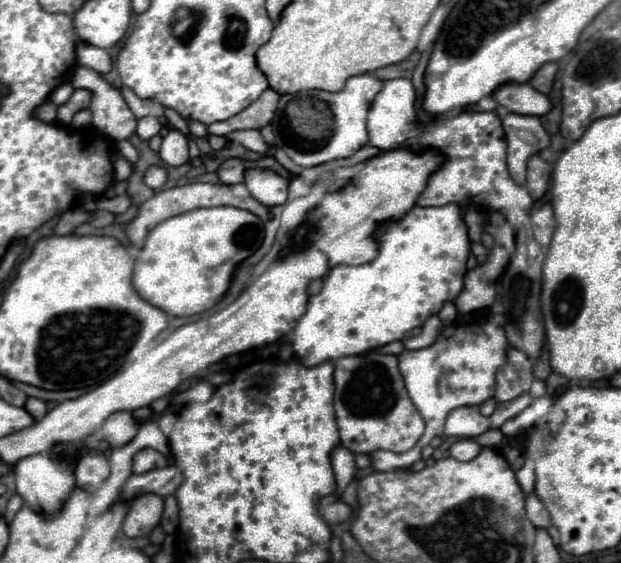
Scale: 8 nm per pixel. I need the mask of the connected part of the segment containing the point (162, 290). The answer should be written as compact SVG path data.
M198 208L196 212L184 212L172 220L164 220L150 234L136 264L134 264L134 288L152 306L164 310L170 316L194 316L214 308L228 292L234 270L240 262L252 256L264 240L262 220L240 208Z

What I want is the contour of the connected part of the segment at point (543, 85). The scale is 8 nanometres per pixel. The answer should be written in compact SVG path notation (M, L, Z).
M548 62L548 64L544 64L544 66L532 76L532 80L530 80L528 84L530 84L532 88L536 88L538 92L548 94L550 88L552 88L552 82L554 82L554 74L556 74L556 70L558 70L558 66L556 66L554 62Z

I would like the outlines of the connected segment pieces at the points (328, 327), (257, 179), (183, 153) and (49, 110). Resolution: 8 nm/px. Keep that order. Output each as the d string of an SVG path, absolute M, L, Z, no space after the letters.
M456 204L440 208L412 208L400 222L380 226L376 238L380 242L376 260L360 266L332 268L324 278L322 290L316 296L310 296L308 310L292 332L294 356L300 364L316 366L326 360L364 354L366 350L402 340L406 332L422 326L428 316L438 314L446 300L454 300L458 296L466 272L466 258L470 254L470 240Z
M248 170L244 184L250 190L250 194L268 208L286 202L288 182L272 170Z
M170 128L160 146L160 158L168 166L182 166L188 162L188 138L178 130Z
M46 100L44 104L40 104L40 106L34 110L34 116L36 116L38 120L46 122L46 124L54 124L54 122L56 122L56 106L54 106L50 100Z

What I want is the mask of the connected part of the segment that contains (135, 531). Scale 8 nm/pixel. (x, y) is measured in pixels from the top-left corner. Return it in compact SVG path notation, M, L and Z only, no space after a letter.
M144 494L132 500L132 508L124 520L124 534L128 538L148 536L160 522L164 510L164 500L160 496Z

